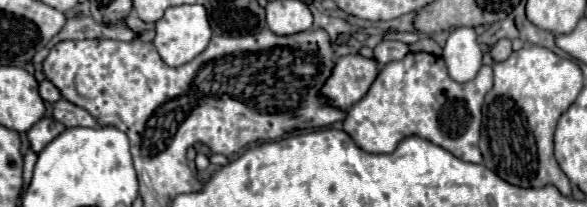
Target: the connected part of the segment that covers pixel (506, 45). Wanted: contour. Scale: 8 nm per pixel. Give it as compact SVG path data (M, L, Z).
M509 39L497 41L497 43L493 45L493 49L491 49L493 61L505 61L509 55L511 55L511 41L509 41Z

